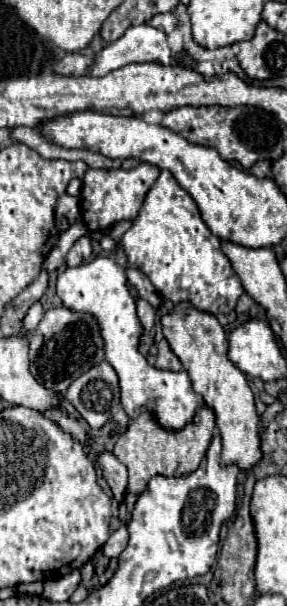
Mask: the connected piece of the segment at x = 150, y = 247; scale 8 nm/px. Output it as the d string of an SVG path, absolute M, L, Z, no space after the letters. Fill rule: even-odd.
M167 169L161 171L145 195L139 215L121 239L121 249L127 261L149 277L155 291L173 303L189 303L195 309L217 315L233 311L237 299L245 293L241 279L221 251L221 239L209 231L193 197Z

